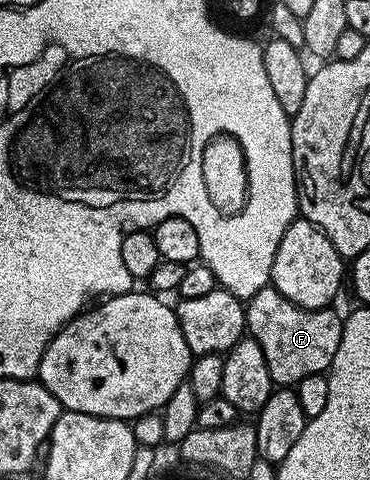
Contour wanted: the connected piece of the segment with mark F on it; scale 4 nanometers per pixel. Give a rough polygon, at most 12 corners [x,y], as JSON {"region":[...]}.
{"region":[[271,285],[246,303],[273,384],[325,374],[341,316]]}

